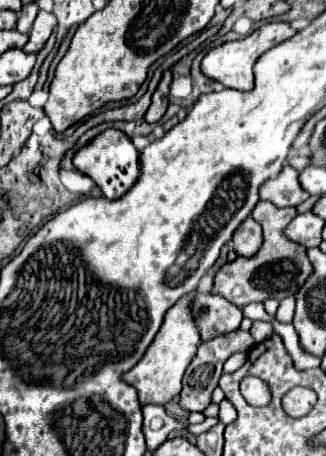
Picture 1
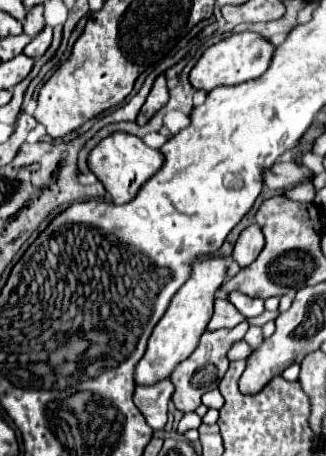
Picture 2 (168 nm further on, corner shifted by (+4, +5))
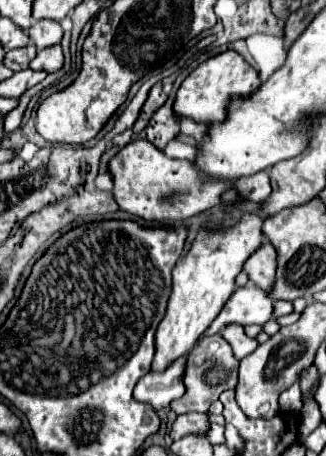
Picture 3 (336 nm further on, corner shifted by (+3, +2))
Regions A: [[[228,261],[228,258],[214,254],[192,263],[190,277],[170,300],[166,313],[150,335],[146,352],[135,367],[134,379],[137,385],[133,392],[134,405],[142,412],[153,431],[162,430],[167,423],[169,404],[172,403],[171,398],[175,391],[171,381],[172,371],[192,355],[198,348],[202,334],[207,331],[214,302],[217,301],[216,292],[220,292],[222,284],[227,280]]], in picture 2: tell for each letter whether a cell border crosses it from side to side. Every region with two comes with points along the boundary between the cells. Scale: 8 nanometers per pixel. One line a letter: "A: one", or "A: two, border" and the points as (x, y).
A: two, border (170, 378), (161, 378), (151, 384), (137, 384)

